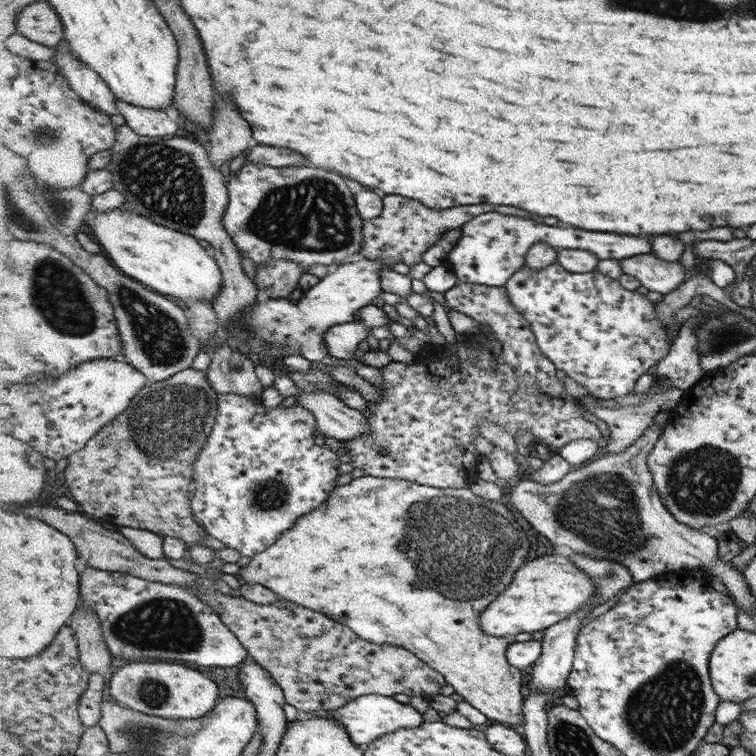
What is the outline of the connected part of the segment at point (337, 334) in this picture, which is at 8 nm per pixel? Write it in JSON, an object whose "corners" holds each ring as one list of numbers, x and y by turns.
{"corners":[[359,321,333,326,324,333,324,342,330,356,338,360,356,358,358,344,370,335,370,328]]}

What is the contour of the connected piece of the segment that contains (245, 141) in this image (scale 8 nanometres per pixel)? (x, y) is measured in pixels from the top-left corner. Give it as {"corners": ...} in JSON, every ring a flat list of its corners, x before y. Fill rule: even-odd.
{"corners":[[220,98,215,106,215,121,211,137,211,159,220,167,240,156,253,141,248,122,238,112,236,100]]}

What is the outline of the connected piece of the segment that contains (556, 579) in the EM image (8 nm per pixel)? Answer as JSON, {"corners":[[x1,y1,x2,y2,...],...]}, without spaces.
{"corners":[[561,555,544,556,528,562,514,574,514,582,499,594,481,615,481,627,486,634,514,637,520,632,546,630,581,610,597,596,597,584,580,570,570,558]]}

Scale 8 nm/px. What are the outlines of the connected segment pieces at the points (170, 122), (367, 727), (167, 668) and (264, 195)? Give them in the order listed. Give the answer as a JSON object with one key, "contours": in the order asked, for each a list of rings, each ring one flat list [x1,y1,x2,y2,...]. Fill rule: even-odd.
{"contours":[[[119,98,121,116,138,134,147,137,174,136,180,130,180,124,174,121,174,112,171,110,158,110,146,108]],[[379,694,358,697,340,708,331,709,322,713,325,713,327,717,332,717,341,725,344,725,349,731,350,738,355,743,363,746,370,744,372,741,376,741,382,735,396,732,396,730,402,728,416,728,426,722,423,714,418,712,410,703,403,704,396,701,394,697]],[[130,662,111,676,111,695,117,703,162,718,202,718,210,714,220,700,220,686,204,672,168,664,168,662]],[[244,161,240,172,229,181,231,203,225,214,225,226,241,250,254,266,266,264,271,258,292,260,302,266,329,265,356,254,365,240,362,234,362,217,354,206,354,197,341,175,316,168,309,164,272,167]]]}

